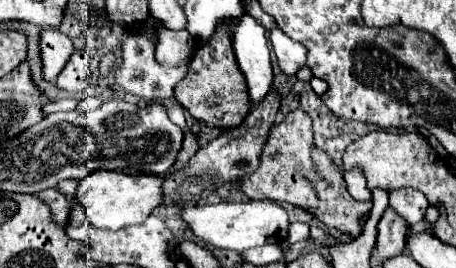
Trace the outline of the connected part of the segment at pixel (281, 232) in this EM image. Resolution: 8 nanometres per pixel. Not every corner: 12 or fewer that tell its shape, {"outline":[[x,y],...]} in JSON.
{"outline":[[276,201],[180,211],[196,239],[246,251],[282,243],[288,215]]}

